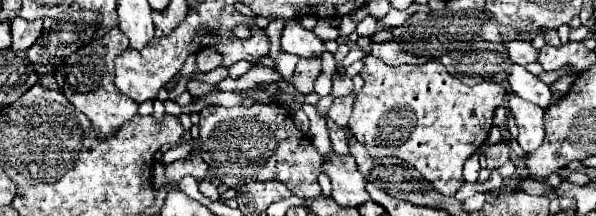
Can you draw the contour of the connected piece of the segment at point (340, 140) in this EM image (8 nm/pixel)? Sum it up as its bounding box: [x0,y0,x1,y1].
[326,118,350,156]

